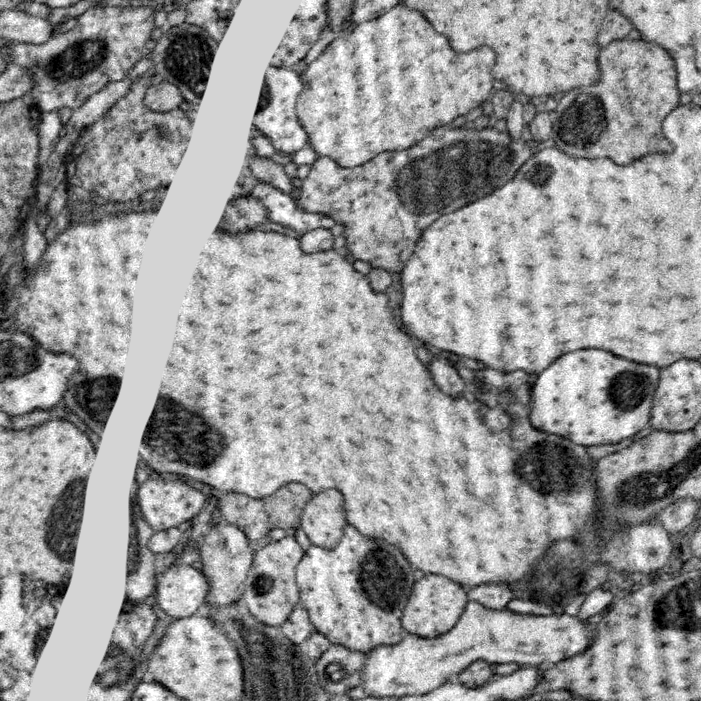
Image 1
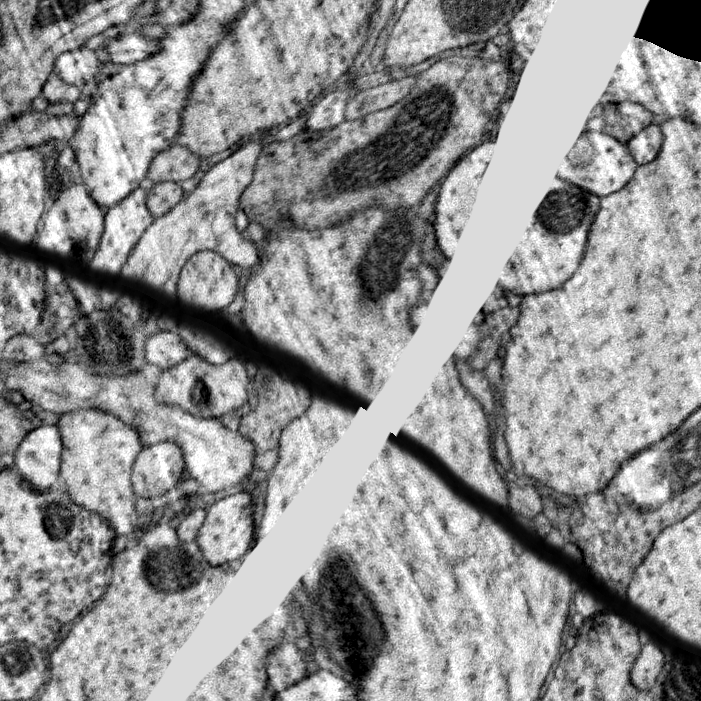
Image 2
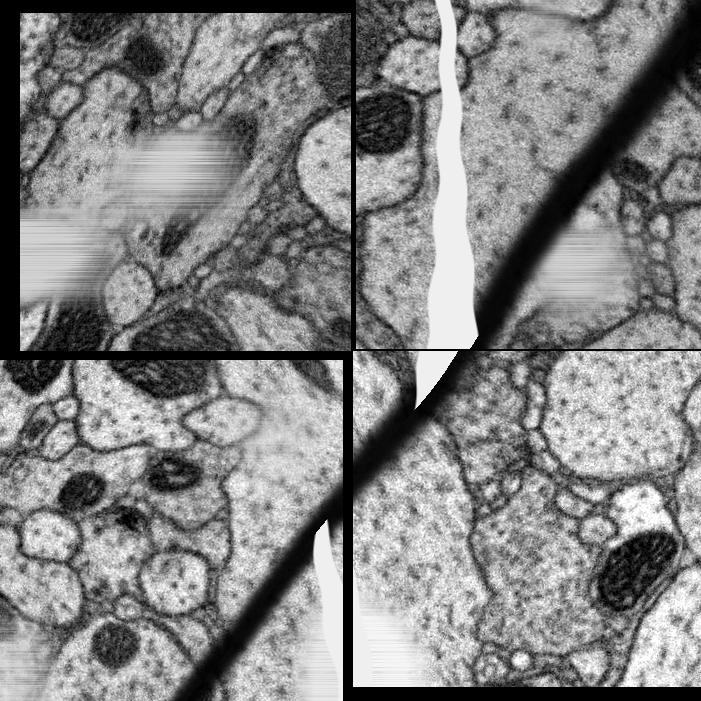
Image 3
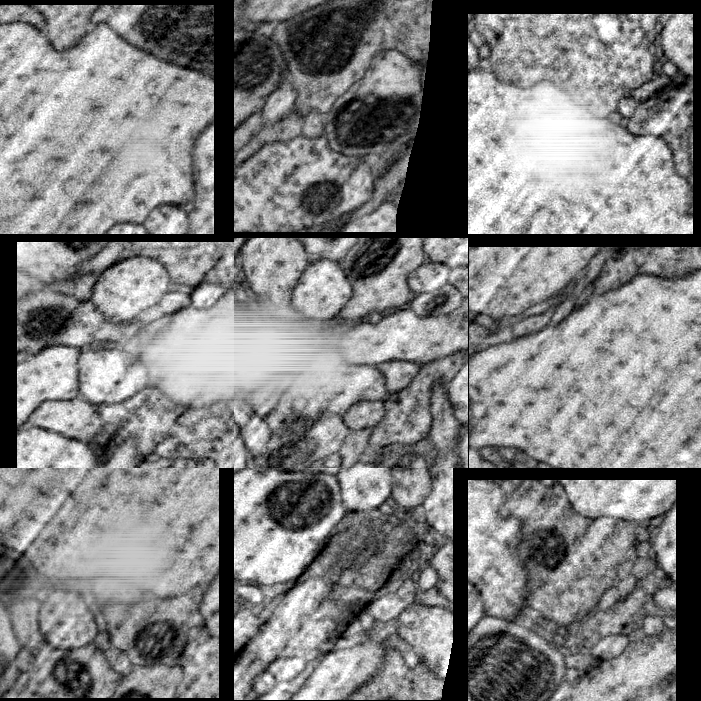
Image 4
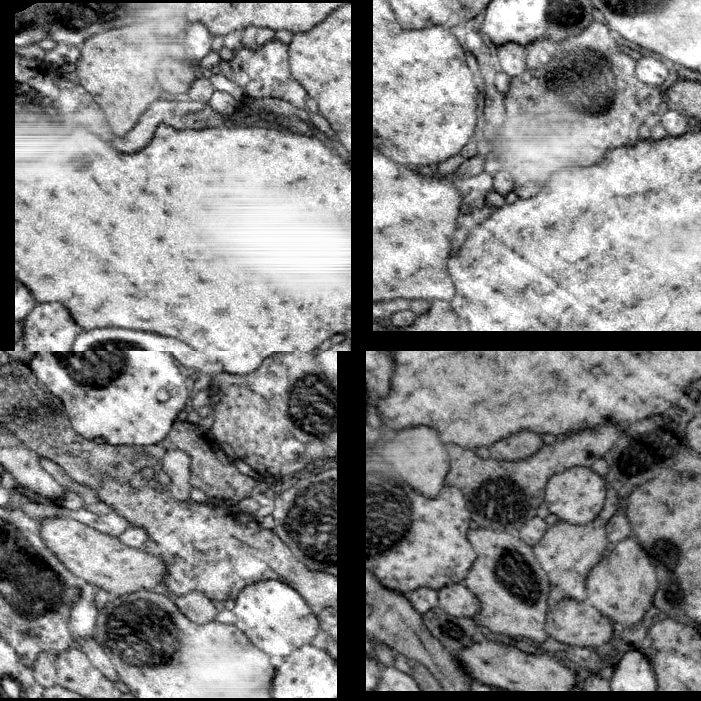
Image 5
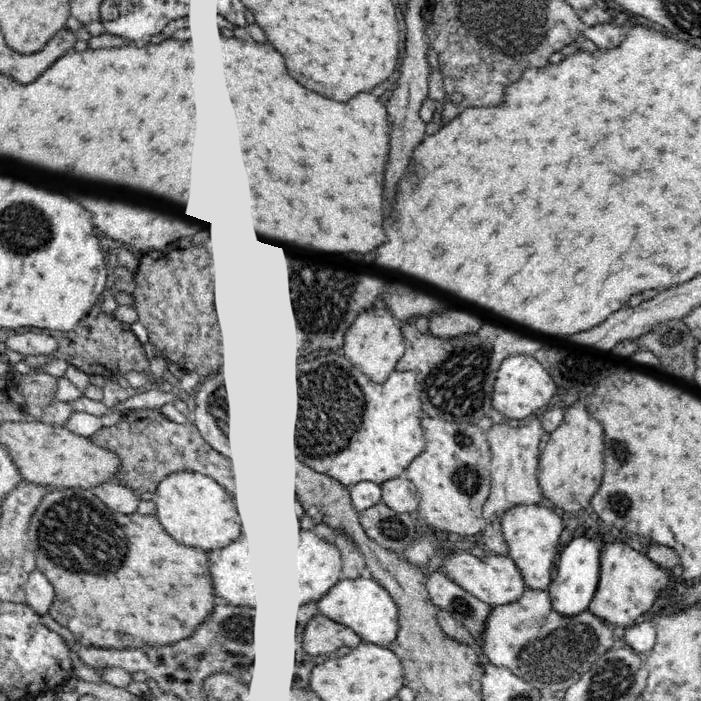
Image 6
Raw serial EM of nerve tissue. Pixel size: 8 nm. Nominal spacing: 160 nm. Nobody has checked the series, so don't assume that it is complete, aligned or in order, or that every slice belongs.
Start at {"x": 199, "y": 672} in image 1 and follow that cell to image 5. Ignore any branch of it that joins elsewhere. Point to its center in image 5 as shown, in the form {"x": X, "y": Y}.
{"x": 622, "y": 586}

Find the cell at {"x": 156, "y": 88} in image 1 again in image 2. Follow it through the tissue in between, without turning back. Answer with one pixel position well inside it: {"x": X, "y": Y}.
{"x": 644, "y": 671}

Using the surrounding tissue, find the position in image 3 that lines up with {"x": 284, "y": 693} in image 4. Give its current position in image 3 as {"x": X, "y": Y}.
{"x": 195, "y": 115}

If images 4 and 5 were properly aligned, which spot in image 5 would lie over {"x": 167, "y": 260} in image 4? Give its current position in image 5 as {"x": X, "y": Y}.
{"x": 240, "y": 586}

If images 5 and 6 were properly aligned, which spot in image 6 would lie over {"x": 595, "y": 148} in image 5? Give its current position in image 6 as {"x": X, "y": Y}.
{"x": 520, "y": 83}

